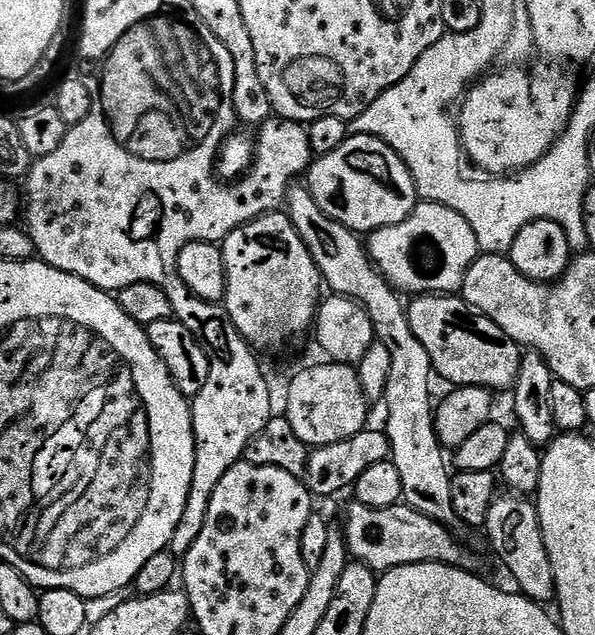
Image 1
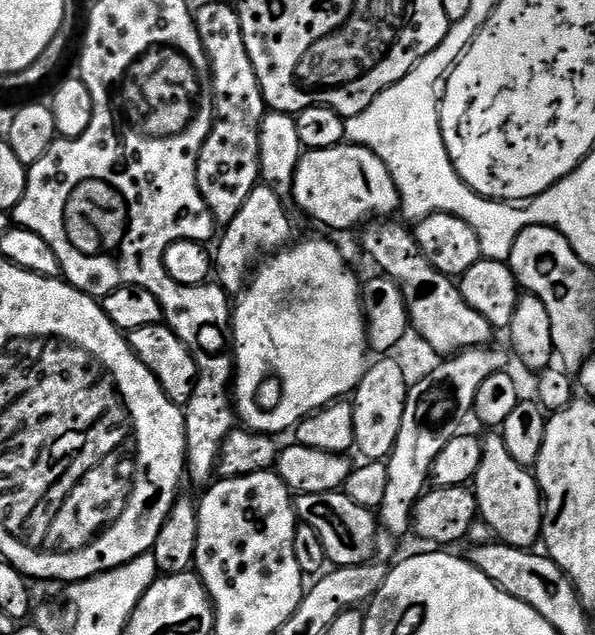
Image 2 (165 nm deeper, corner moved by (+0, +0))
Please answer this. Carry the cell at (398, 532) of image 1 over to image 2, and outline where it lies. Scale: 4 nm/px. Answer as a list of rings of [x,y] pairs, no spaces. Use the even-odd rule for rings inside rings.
[[[342,490],[322,494],[299,494],[294,500],[296,518],[299,523],[311,526],[322,538],[326,554],[333,565],[354,568],[373,559],[372,547],[376,544],[378,520],[373,509],[358,506]]]

